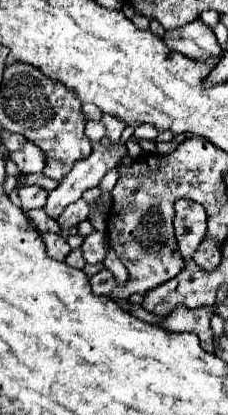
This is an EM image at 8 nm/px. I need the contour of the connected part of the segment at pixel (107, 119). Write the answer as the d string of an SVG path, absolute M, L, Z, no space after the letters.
M104 115L104 117L102 117L102 123L106 125L106 135L108 135L112 141L118 141L120 135L122 135L122 131L124 131L124 127L126 127L122 121L118 121L118 119L112 117L112 115Z

